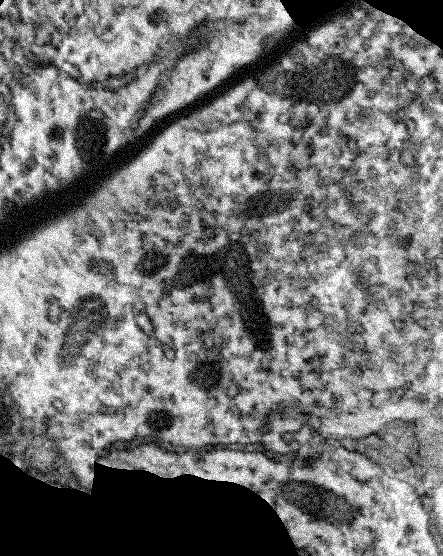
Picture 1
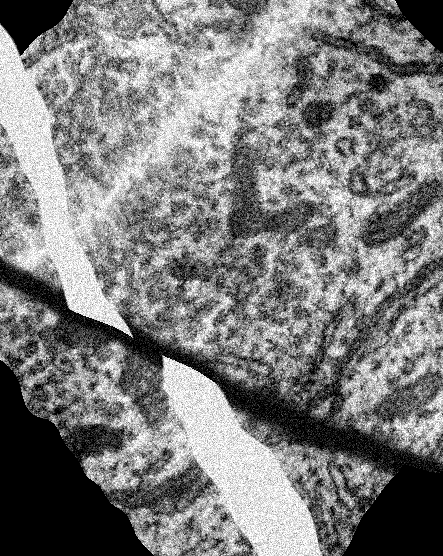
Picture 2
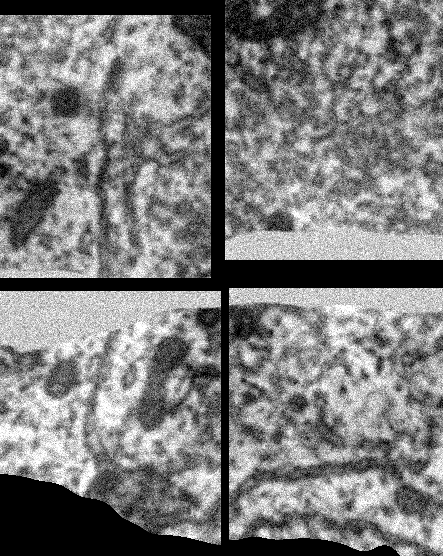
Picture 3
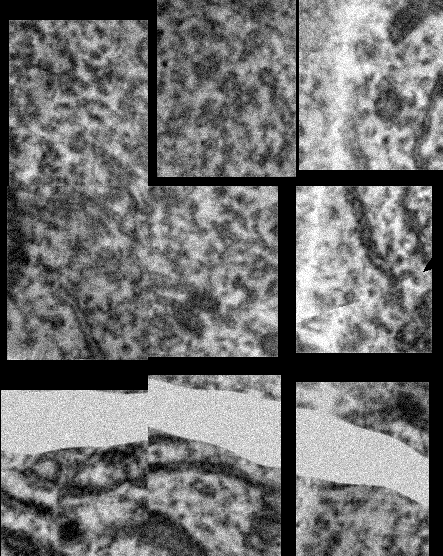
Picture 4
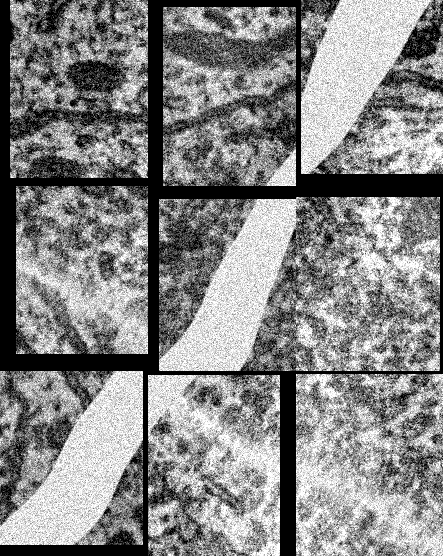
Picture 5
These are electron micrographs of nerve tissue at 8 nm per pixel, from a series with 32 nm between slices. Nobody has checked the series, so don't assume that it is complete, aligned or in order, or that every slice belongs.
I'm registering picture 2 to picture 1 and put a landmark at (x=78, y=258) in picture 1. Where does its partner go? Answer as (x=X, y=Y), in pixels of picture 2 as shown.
(x=367, y=279)

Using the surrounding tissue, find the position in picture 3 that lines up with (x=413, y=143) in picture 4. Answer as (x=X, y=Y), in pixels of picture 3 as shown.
(x=371, y=521)

